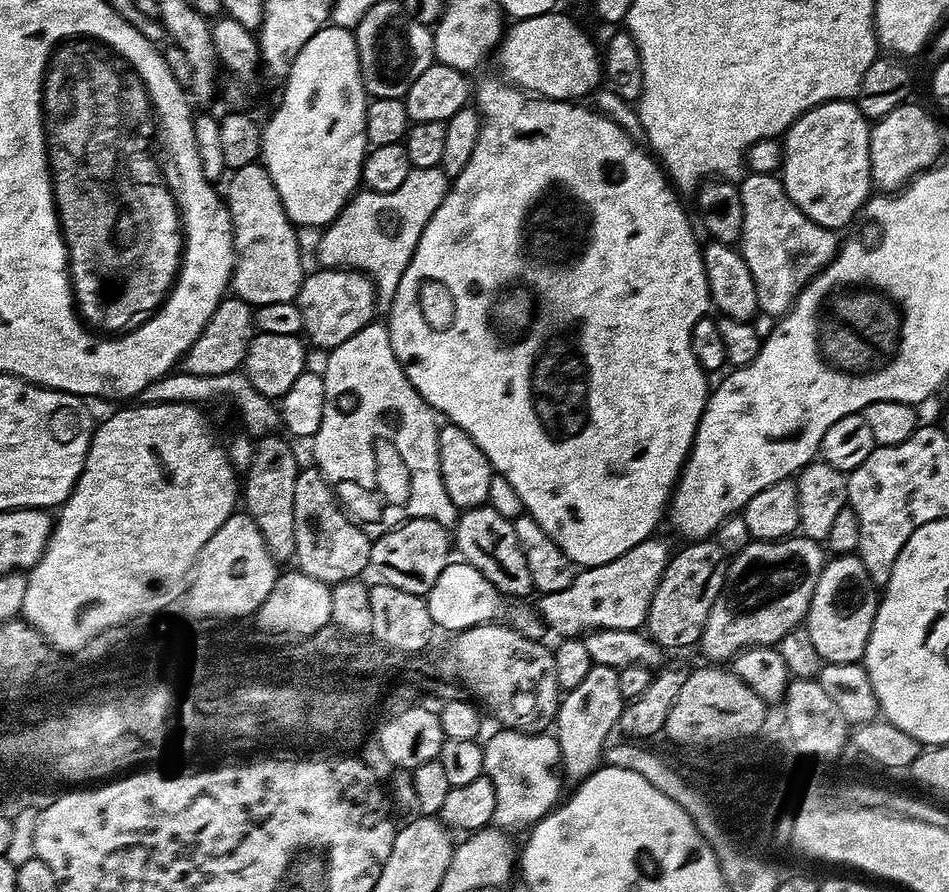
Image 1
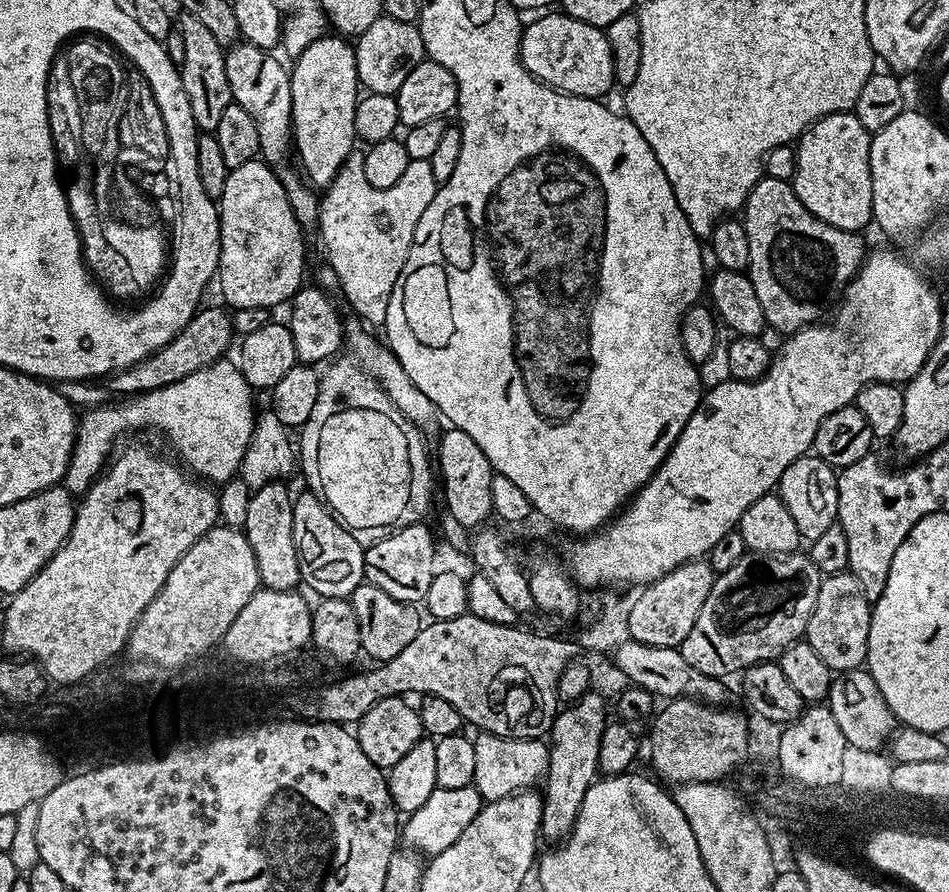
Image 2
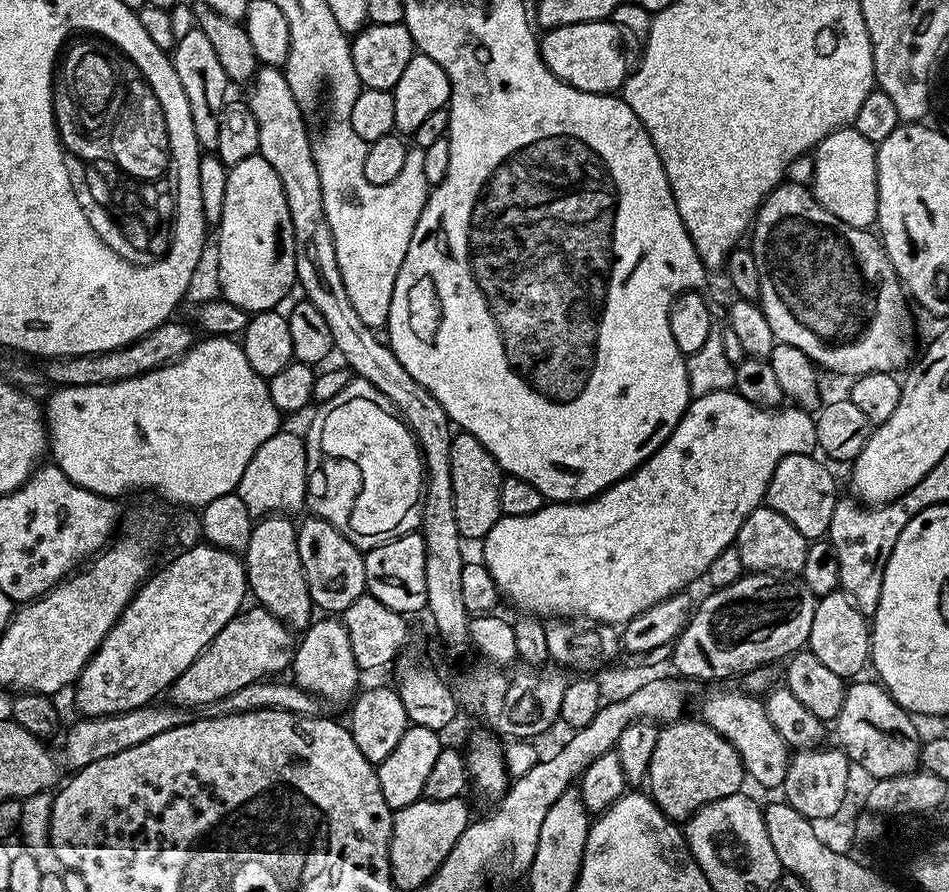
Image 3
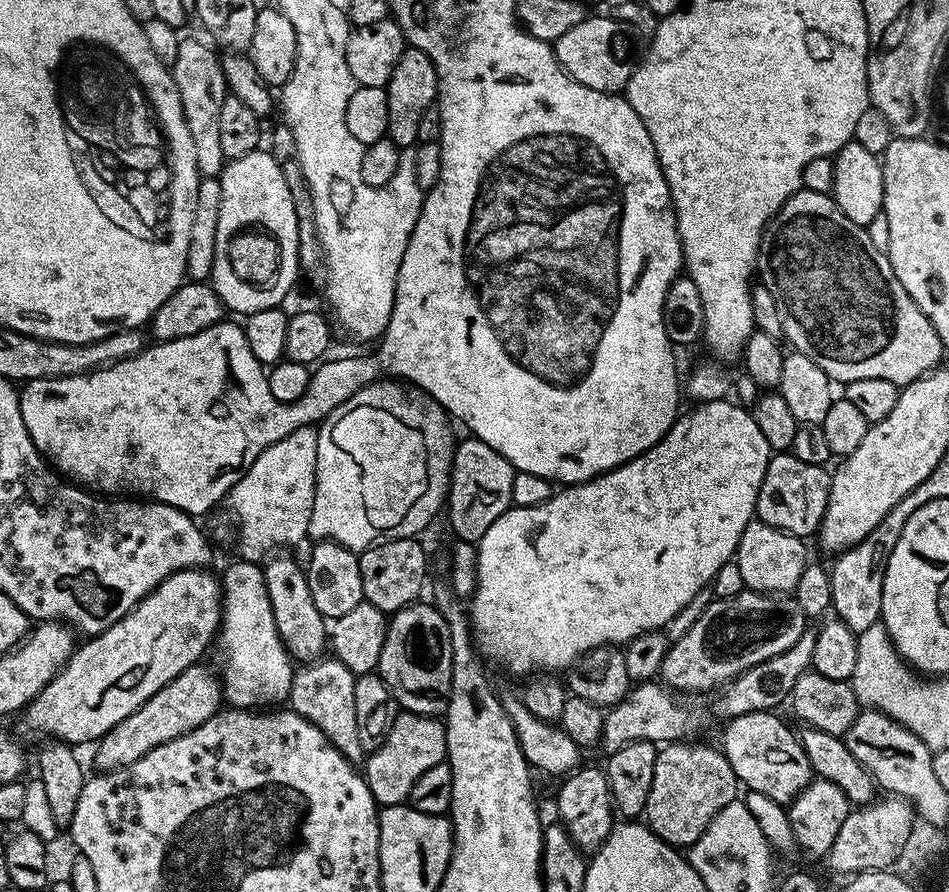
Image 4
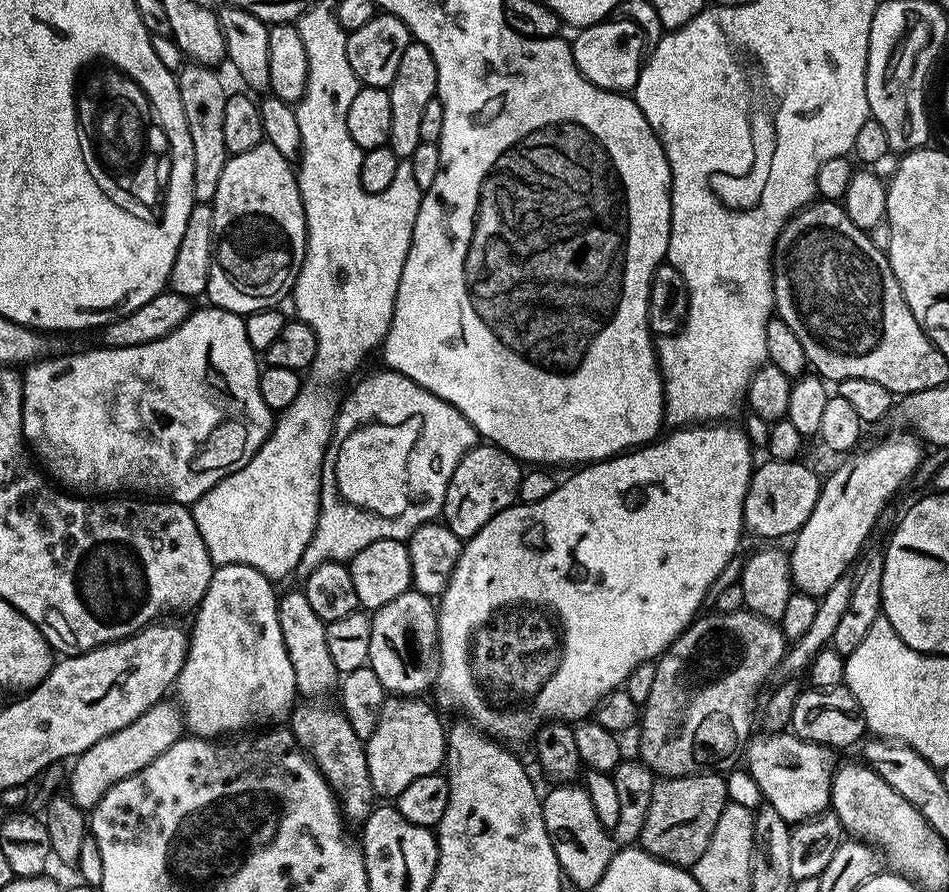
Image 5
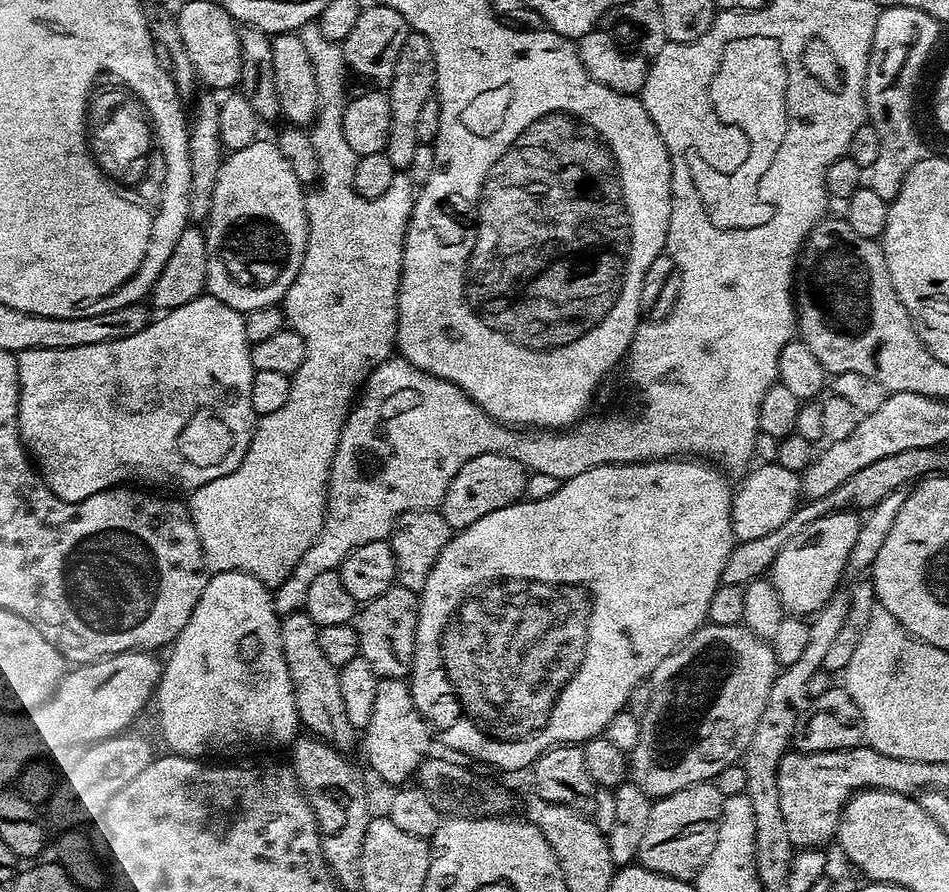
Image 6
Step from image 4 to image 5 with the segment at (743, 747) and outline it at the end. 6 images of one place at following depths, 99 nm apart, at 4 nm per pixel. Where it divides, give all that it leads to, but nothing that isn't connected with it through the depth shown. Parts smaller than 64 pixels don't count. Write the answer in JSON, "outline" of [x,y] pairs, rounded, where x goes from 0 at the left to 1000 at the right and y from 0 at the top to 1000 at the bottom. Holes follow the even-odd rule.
{"outline":[[[810,820],[805,825],[793,824],[786,835],[786,863],[801,882],[807,901],[838,926],[867,911],[877,899],[878,844],[862,834],[842,830],[834,820]]]}

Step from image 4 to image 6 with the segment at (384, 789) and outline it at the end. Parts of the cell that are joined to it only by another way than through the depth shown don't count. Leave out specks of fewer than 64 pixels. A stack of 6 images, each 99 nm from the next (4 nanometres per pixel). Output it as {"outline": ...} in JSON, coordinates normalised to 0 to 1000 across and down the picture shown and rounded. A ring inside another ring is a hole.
{"outline":[[[398,761],[398,774],[394,777],[394,797],[390,799],[390,809],[381,818],[381,834],[384,830],[384,848],[388,857],[412,881],[421,881],[439,869],[444,857],[452,846],[451,837],[457,834],[457,825],[448,807],[440,800],[436,791],[434,772],[425,761]]]}

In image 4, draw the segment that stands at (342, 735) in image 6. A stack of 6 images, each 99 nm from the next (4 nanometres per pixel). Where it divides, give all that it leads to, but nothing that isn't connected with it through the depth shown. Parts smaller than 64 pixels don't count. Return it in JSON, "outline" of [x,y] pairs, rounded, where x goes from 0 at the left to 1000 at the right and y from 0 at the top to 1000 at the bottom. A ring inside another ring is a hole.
{"outline":[[[295,623],[277,633],[280,666],[285,668],[285,684],[289,688],[289,702],[293,702],[299,728],[312,742],[328,742],[342,734],[346,720],[344,693],[331,679],[327,670],[327,657],[319,636],[316,637],[303,623]]]}

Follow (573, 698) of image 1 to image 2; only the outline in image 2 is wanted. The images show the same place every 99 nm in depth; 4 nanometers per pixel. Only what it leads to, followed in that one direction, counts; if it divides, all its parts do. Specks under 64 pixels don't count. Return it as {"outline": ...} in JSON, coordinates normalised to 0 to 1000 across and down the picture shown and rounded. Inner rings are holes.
{"outline":[[[620,775],[606,788],[593,793],[582,812],[580,822],[577,863],[573,871],[570,891],[571,922],[570,936],[576,942],[590,944],[597,941],[608,920],[609,908],[617,886],[626,879],[631,869],[630,841],[633,827],[641,811],[643,796],[640,784],[628,775]],[[642,798],[642,803],[641,803]],[[641,803],[641,804],[640,804]]]}

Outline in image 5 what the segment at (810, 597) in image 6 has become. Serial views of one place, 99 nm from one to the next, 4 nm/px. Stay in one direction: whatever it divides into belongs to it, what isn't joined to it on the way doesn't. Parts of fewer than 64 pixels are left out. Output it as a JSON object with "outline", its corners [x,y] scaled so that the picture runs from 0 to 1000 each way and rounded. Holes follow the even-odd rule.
{"outline":[[[952,483],[940,484],[936,493],[927,493],[916,502],[907,501],[890,510],[872,538],[870,534],[865,541],[862,563],[854,581],[849,581],[839,598],[839,611],[832,614],[835,654],[842,663],[867,670],[870,661],[875,661],[875,657],[879,657],[879,652],[907,627],[910,609],[922,594],[936,561],[942,559],[944,550],[964,535],[965,524],[972,515],[972,498],[964,483]]]}

